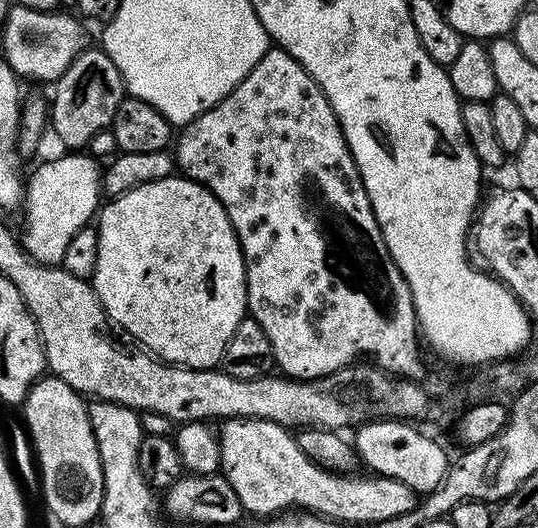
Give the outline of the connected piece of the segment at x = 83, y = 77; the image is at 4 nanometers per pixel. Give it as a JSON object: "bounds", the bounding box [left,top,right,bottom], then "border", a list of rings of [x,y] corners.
{"bounds":[51,47,125,150],"border":[[[86,47],[79,53],[75,62],[67,66],[67,70],[55,82],[57,88],[51,96],[51,128],[57,131],[57,136],[66,144],[66,149],[81,150],[99,134],[99,130],[110,127],[119,110],[125,83],[111,58],[100,47]]]}

